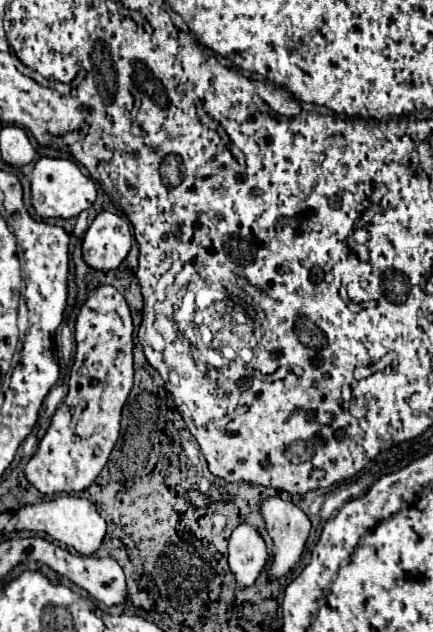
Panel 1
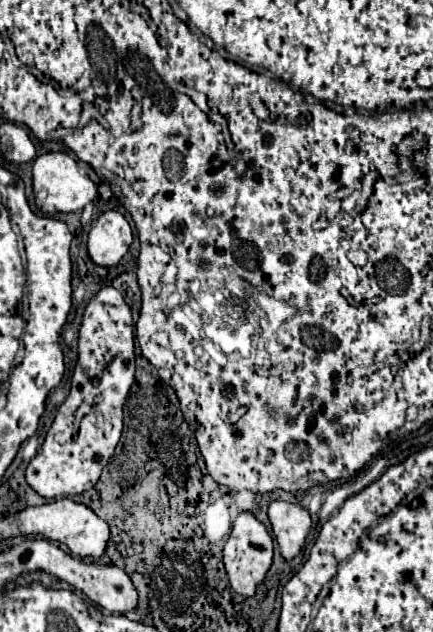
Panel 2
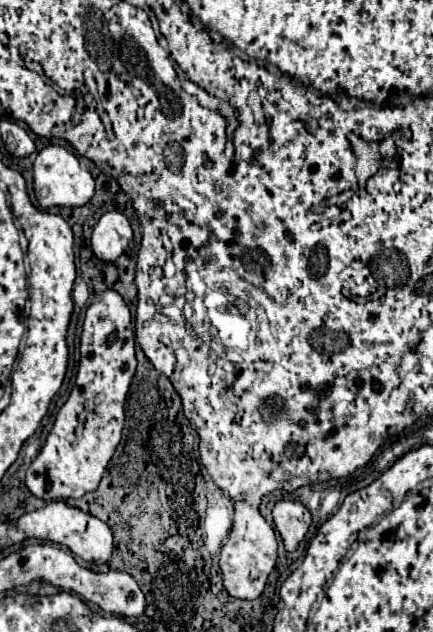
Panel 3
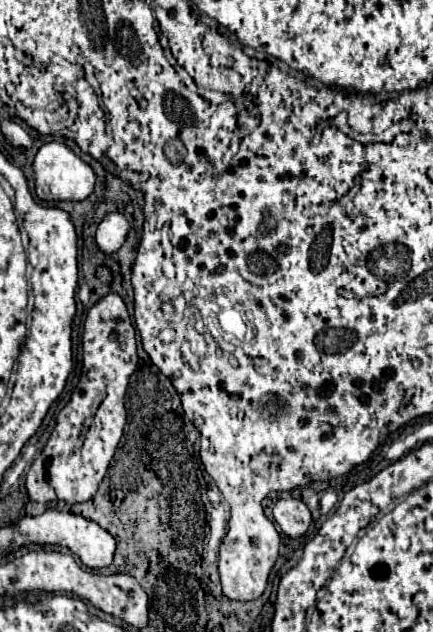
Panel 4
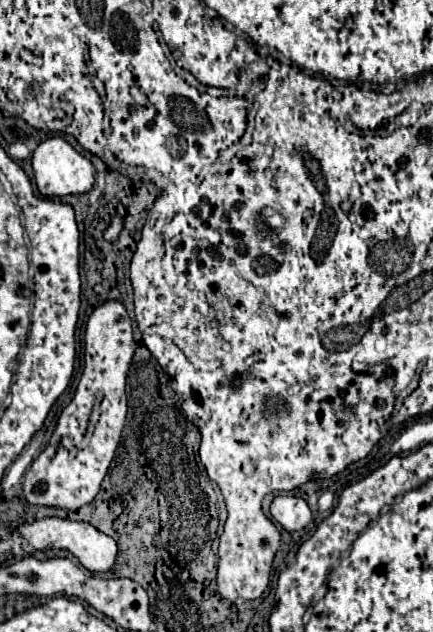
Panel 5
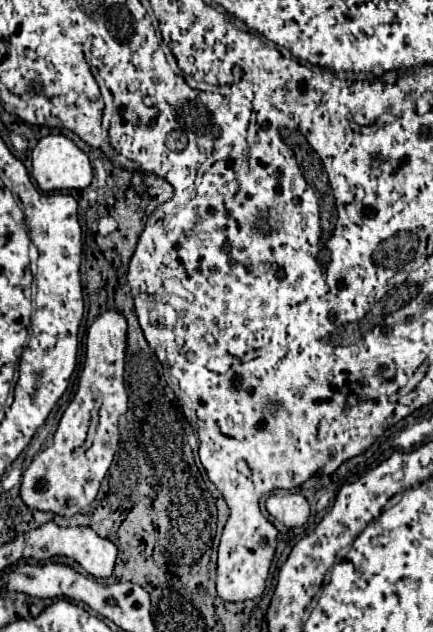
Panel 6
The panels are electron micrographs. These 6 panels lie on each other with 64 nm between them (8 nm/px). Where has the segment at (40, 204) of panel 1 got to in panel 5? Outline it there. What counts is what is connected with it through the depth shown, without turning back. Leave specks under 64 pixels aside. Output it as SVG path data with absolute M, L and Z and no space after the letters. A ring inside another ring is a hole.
M48 138L38 144L38 148L32 154L32 168L36 186L42 196L68 196L68 194L82 194L90 192L94 186L94 166L88 158L84 158L74 146L70 146L64 138Z

